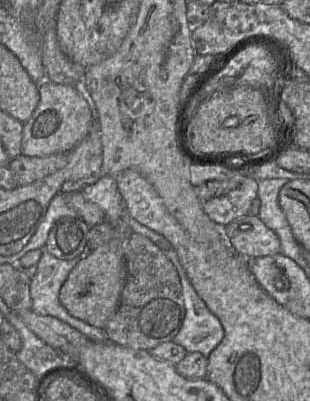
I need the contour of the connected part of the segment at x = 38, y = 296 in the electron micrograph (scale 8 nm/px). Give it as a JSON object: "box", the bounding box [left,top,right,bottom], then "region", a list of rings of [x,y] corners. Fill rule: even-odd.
{"box":[30,246,111,343],"region":[[[45,246],[42,247],[41,250],[42,255],[37,263],[37,271],[30,281],[30,296],[32,300],[31,310],[33,310],[38,315],[49,315],[60,319],[61,321],[82,332],[89,338],[89,340],[98,343],[110,342],[111,340],[108,338],[103,328],[92,326],[72,316],[59,300],[59,292],[62,285],[66,281],[71,270],[78,264],[78,262],[90,255],[90,248],[85,247],[79,256],[71,260],[62,260],[54,257],[48,252]]]}

